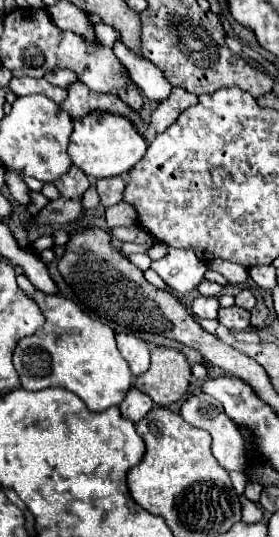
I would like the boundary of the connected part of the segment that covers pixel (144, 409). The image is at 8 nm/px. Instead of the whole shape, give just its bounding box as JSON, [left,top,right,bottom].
[119,388,153,422]

